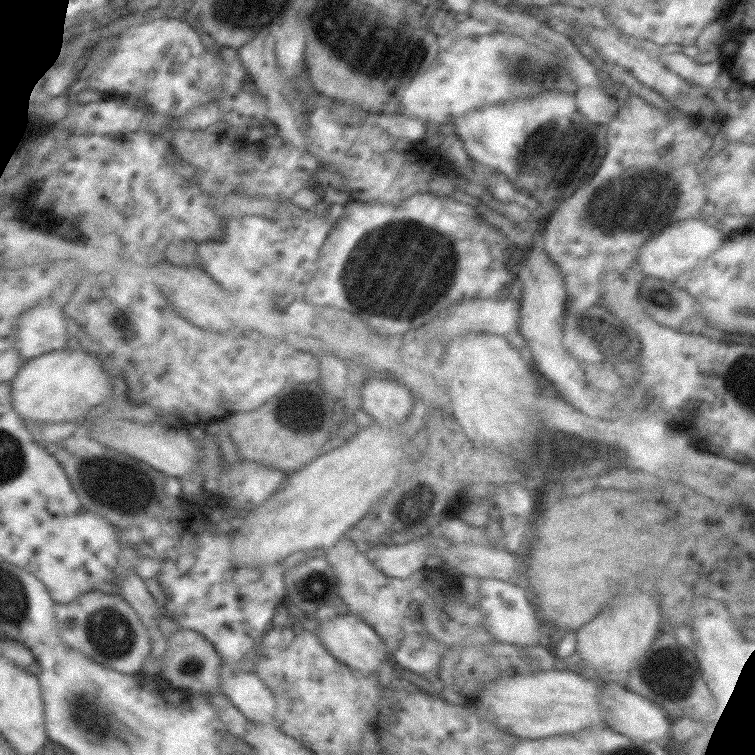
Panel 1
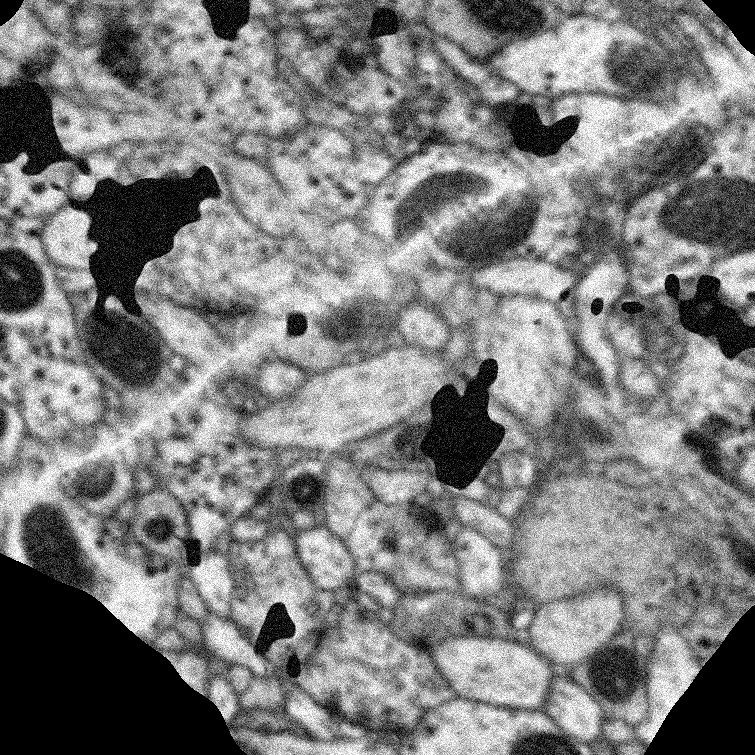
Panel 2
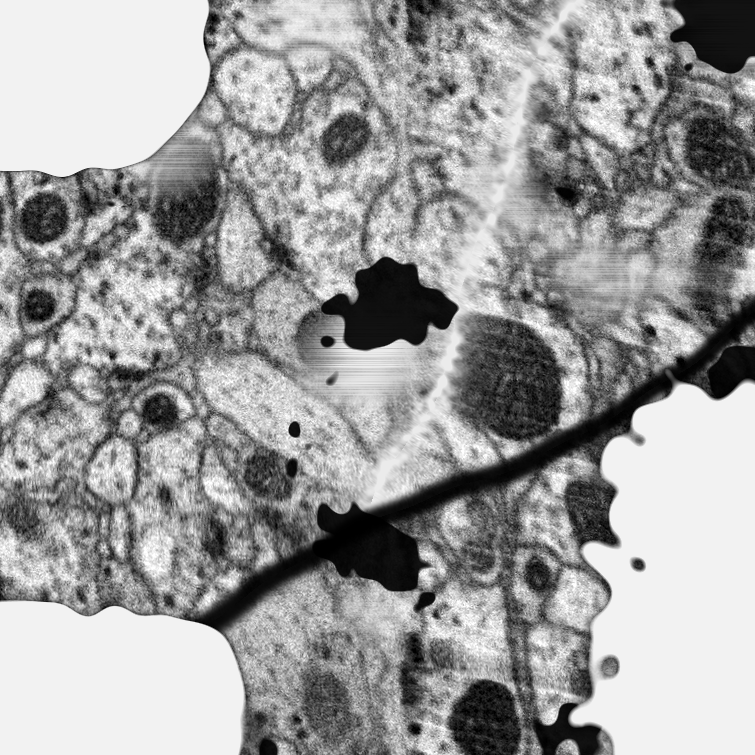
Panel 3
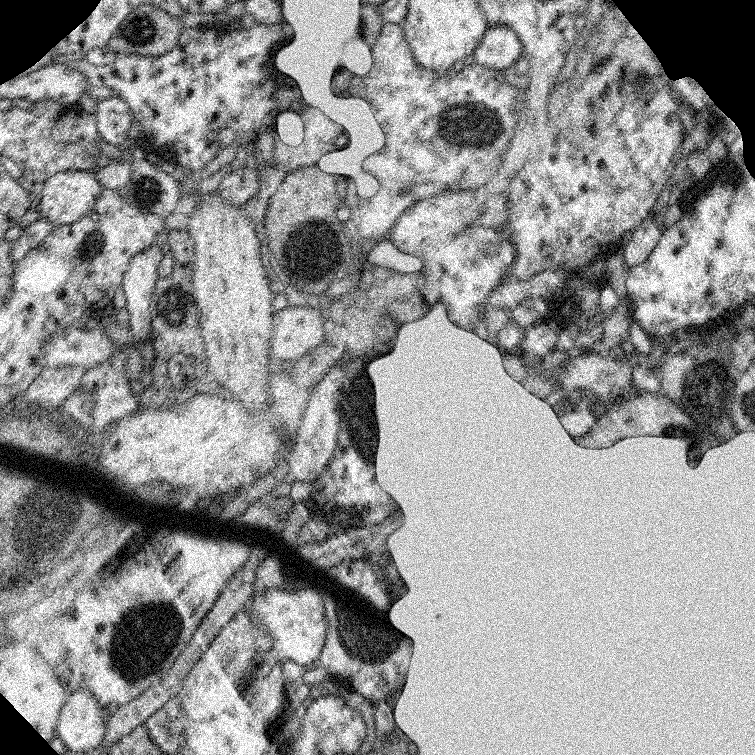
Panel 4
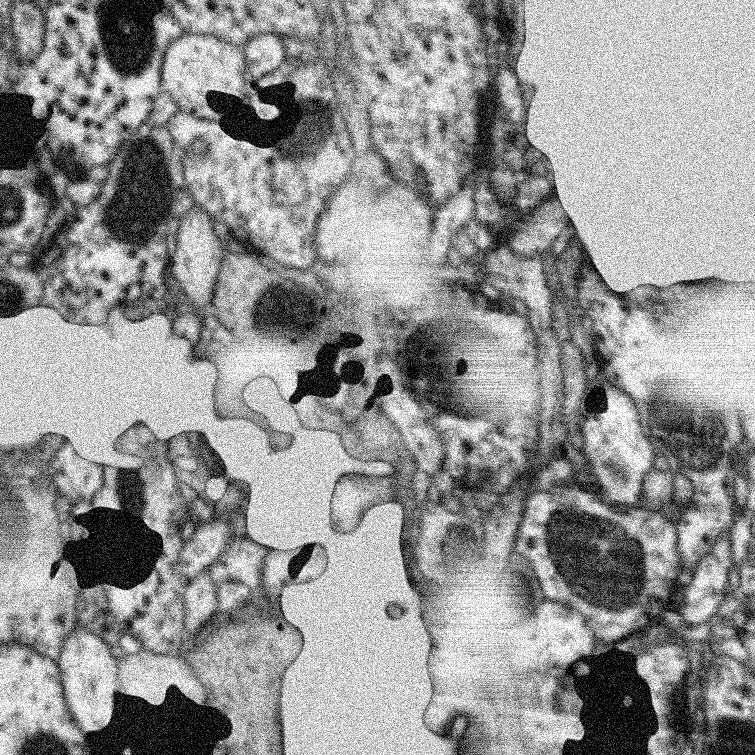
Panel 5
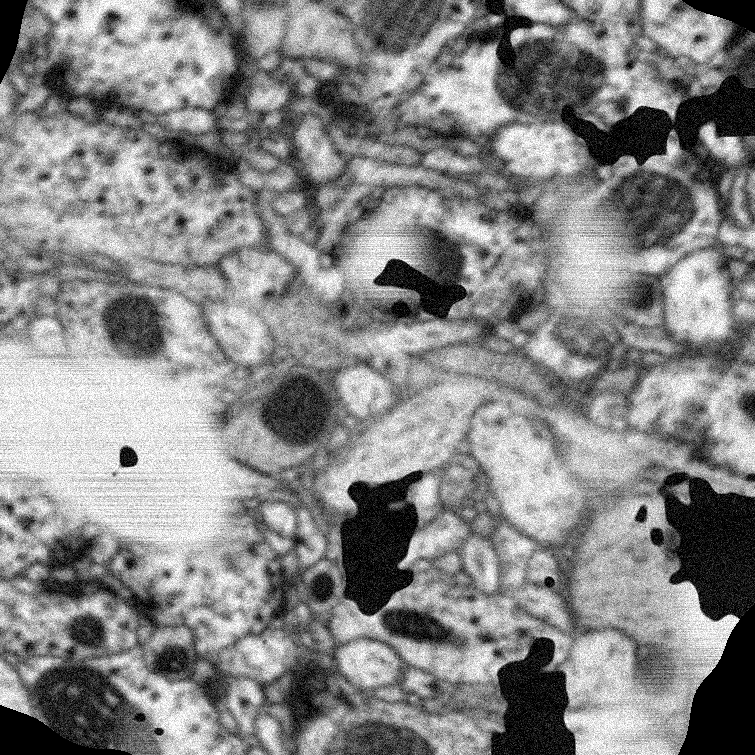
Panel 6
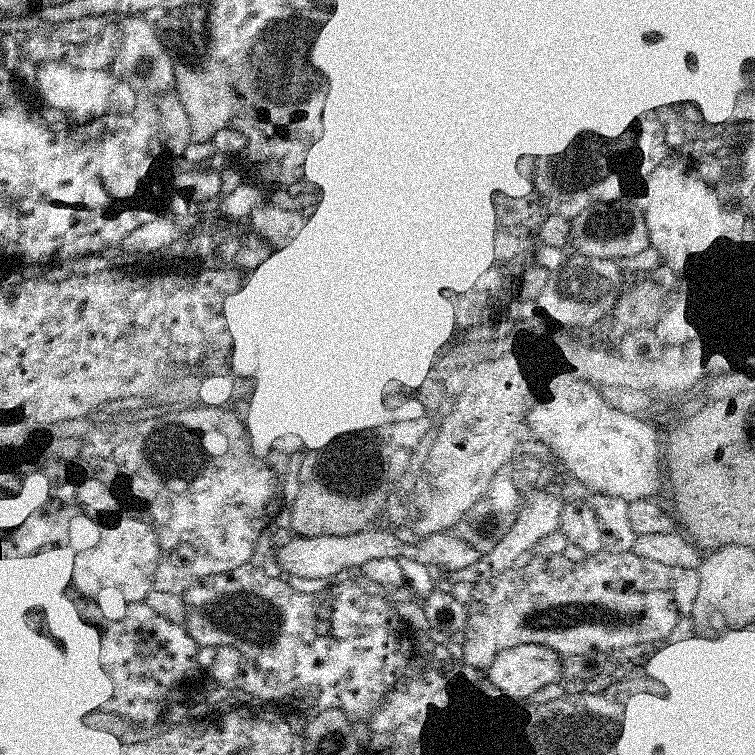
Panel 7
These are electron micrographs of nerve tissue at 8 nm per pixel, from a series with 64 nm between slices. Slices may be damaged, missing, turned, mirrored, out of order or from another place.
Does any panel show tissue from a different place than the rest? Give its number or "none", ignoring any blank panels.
none

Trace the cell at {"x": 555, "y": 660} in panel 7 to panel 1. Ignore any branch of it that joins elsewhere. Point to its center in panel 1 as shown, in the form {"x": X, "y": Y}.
{"x": 347, "y": 637}

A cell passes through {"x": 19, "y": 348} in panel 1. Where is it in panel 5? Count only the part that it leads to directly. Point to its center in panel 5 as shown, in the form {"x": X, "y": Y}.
{"x": 266, "y": 52}

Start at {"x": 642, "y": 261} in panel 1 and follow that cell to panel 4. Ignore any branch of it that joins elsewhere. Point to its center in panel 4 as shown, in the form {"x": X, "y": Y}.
{"x": 297, "y": 624}

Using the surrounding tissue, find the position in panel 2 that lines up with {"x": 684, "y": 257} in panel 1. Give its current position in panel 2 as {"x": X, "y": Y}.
{"x": 751, "y": 280}

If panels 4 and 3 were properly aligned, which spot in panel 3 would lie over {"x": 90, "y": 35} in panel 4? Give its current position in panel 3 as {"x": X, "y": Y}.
{"x": 7, "y": 341}

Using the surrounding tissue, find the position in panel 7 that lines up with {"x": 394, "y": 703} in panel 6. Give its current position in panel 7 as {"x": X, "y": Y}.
{"x": 556, "y": 695}

